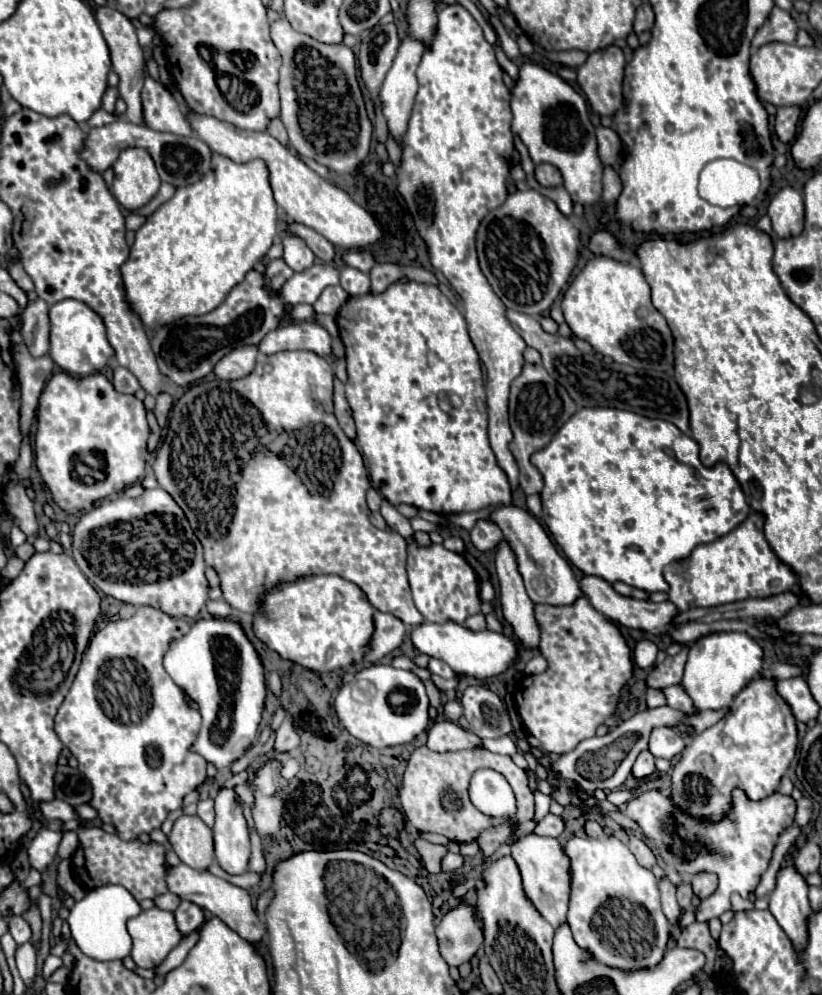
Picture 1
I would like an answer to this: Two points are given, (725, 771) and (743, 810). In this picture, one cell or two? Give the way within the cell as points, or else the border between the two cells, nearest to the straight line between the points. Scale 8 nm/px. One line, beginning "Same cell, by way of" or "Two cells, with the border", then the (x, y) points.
Two cells, with the border (726, 819), (731, 817), (733, 806), (732, 794), (736, 790), (741, 790), (742, 794), (745, 794), (746, 798), (750, 799), (750, 802), (761, 801)

